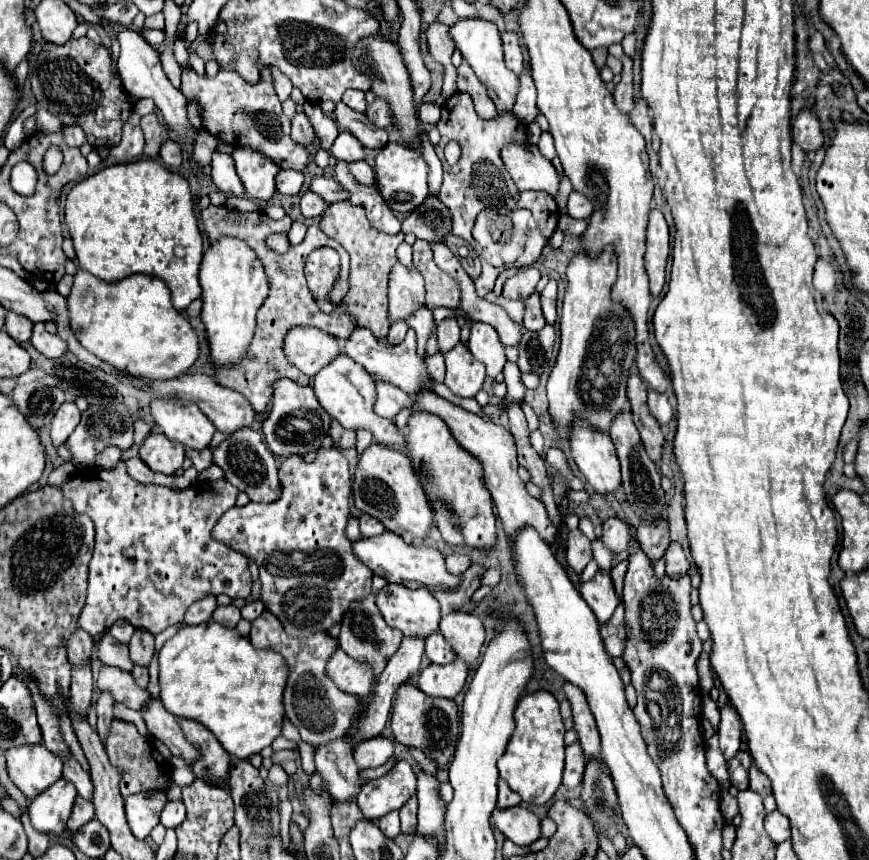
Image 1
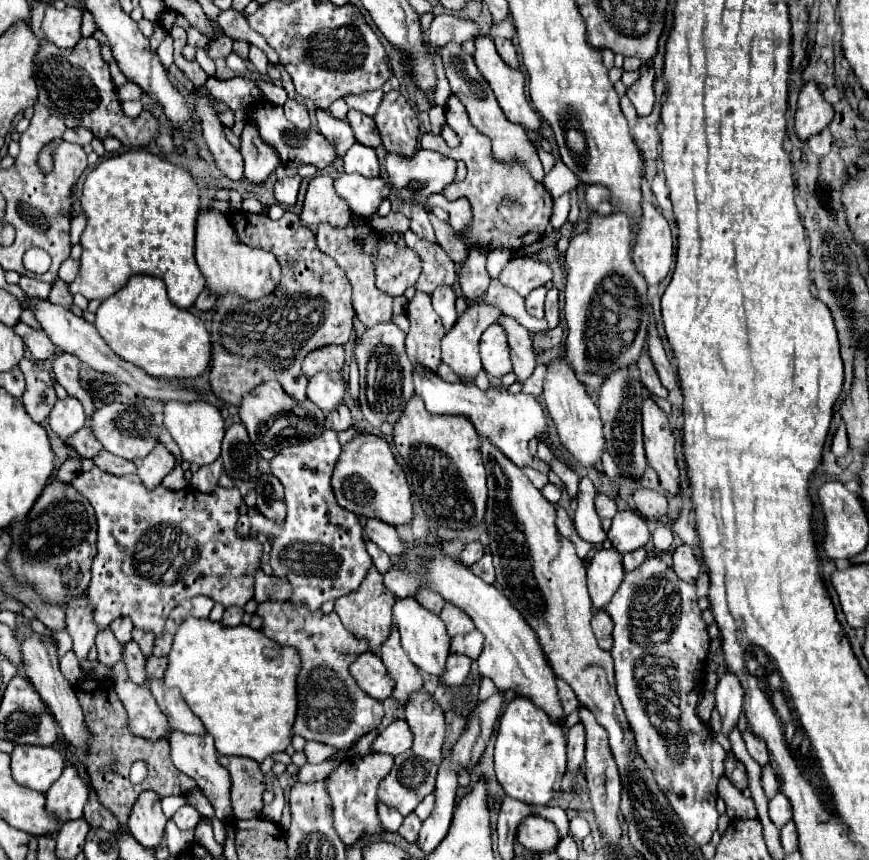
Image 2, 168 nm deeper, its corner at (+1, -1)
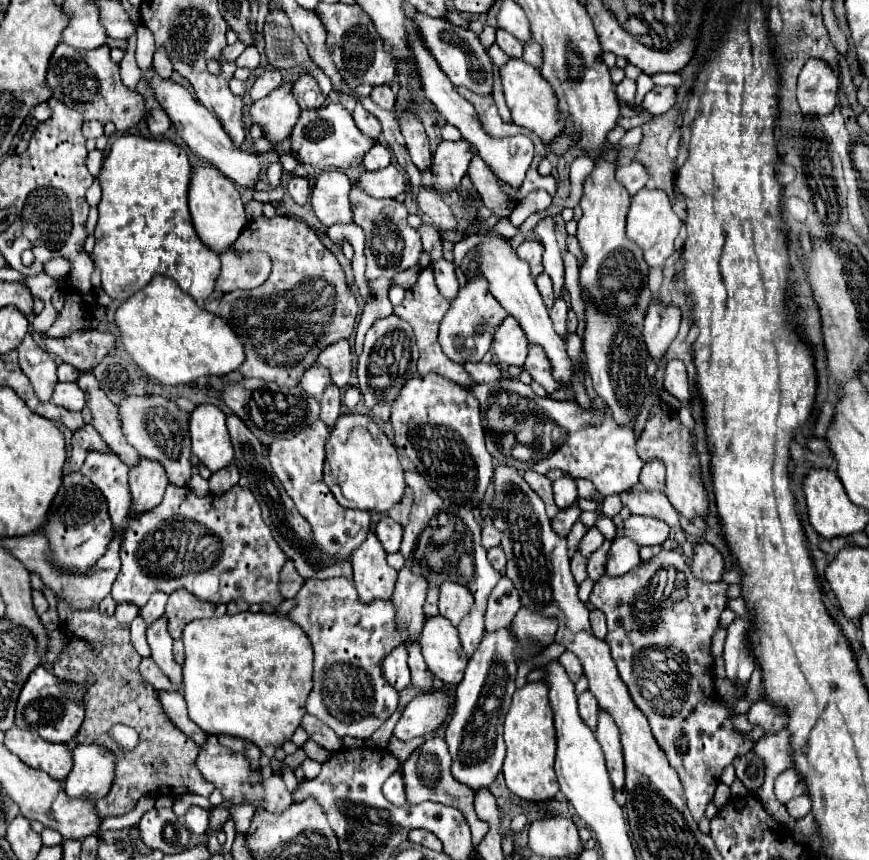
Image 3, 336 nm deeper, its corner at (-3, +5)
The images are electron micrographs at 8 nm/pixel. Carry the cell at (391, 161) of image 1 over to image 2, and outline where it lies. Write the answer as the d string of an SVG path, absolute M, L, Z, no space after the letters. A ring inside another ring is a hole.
M422 150L416 152L414 158L402 158L396 154L386 156L386 172L388 172L388 182L392 184L392 192L398 196L398 200L416 200L418 204L424 204L424 200L430 194L442 194L448 184L454 182L456 178L456 162L452 158L446 158L438 152Z

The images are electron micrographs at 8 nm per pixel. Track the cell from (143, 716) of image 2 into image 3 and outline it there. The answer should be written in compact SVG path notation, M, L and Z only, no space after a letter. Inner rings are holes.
M160 690L160 692L156 692L156 694L158 694L156 698L158 698L164 714L168 716L168 720L170 720L178 730L184 730L184 734L186 734L188 738L192 738L198 746L204 744L206 734L200 730L200 726L196 726L196 724L190 720L190 716L188 716L188 706L186 706L186 702L184 702L184 696L182 696L180 692L164 692L164 690Z

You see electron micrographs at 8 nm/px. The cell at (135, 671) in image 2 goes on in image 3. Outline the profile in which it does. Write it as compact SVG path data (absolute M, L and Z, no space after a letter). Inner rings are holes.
M142 658L138 670L140 670L142 678L148 684L152 684L156 690L178 690L178 692L182 690L182 686L172 686L172 682L168 682L168 678L164 678L164 674L160 674L160 670L152 662L152 658Z

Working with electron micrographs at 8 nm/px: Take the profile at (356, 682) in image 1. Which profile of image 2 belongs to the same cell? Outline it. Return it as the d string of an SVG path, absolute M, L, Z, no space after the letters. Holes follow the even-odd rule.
M368 652L364 656L360 656L354 664L352 664L352 676L356 678L358 686L362 690L366 690L370 696L374 696L376 700L384 702L386 698L392 696L394 692L394 680L392 676L388 676L382 660Z

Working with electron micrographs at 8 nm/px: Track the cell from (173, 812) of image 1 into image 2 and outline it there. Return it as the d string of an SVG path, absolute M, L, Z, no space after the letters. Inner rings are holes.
M182 806L174 816L172 816L172 820L176 822L176 826L180 828L180 830L196 830L196 826L198 826L198 822L200 822L200 814L198 814L198 810L196 808L192 808L192 806Z

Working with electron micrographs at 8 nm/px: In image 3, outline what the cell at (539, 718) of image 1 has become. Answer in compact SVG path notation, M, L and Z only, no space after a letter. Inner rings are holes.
M528 682L524 688L514 692L512 706L504 722L504 778L510 792L524 800L550 800L558 794L558 782L554 774L556 756L556 732L552 720L552 708L548 702L548 686L544 682Z

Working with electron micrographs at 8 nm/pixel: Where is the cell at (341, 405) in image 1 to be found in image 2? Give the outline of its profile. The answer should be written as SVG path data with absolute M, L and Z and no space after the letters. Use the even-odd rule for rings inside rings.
M320 372L308 380L306 396L312 400L324 414L336 410L344 402L344 380L340 372Z

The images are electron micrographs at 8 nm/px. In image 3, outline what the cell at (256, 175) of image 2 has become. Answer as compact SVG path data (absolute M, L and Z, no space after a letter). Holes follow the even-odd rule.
M282 84L278 90L270 92L262 100L256 100L250 110L248 118L252 124L262 128L262 136L276 148L290 136L292 122L298 118L300 108L292 98L292 86Z

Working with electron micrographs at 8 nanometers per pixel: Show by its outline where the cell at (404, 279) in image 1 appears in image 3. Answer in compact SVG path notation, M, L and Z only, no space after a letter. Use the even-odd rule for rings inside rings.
M352 188L350 194L352 210L356 224L364 228L366 232L366 278L376 280L376 278L388 278L392 280L398 272L408 270L418 264L422 256L422 242L418 232L406 222L406 208L404 204L398 204L396 200L372 200L368 198L362 190Z

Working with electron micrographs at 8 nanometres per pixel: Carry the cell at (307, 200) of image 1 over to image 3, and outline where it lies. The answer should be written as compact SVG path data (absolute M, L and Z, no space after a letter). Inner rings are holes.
M342 170L322 172L312 190L312 208L324 226L354 224L350 204L352 182Z

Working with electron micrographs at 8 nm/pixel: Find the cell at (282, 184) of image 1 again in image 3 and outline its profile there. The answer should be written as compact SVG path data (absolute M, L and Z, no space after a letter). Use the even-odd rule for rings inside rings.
M292 176L286 184L286 192L292 196L294 202L298 204L306 204L308 200L308 194L310 194L310 186L308 186L308 180L304 176Z

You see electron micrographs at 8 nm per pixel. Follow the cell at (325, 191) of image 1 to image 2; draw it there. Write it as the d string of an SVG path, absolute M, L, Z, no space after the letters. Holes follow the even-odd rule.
M342 174L334 182L336 192L350 204L354 214L370 216L378 210L382 200L390 198L388 182L380 176L364 178L360 174Z

